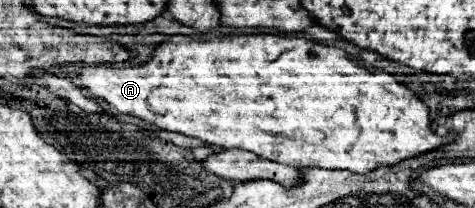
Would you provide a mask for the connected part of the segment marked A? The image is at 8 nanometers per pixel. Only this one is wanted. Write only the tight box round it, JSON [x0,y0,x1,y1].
[74,34,454,174]

